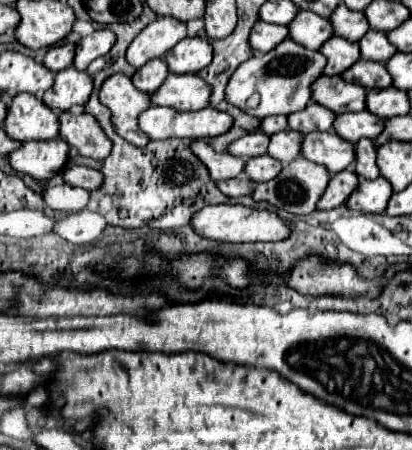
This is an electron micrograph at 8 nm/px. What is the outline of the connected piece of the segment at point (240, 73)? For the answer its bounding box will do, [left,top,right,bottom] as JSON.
[227,38,327,118]

